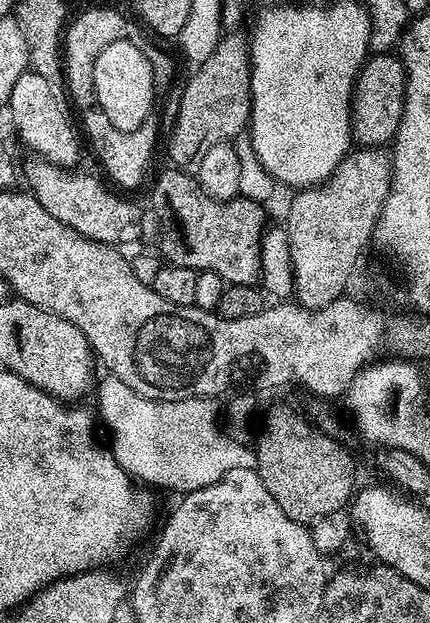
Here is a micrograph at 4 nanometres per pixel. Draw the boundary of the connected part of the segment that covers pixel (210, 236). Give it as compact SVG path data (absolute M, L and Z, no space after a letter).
M169 167L153 189L153 201L161 216L160 256L170 265L198 271L215 271L215 275L224 279L226 285L257 285L261 280L261 234L267 228L265 213L261 210L264 208L258 202L240 195L231 201L217 201L214 197L208 197L196 180L185 173L188 172Z

